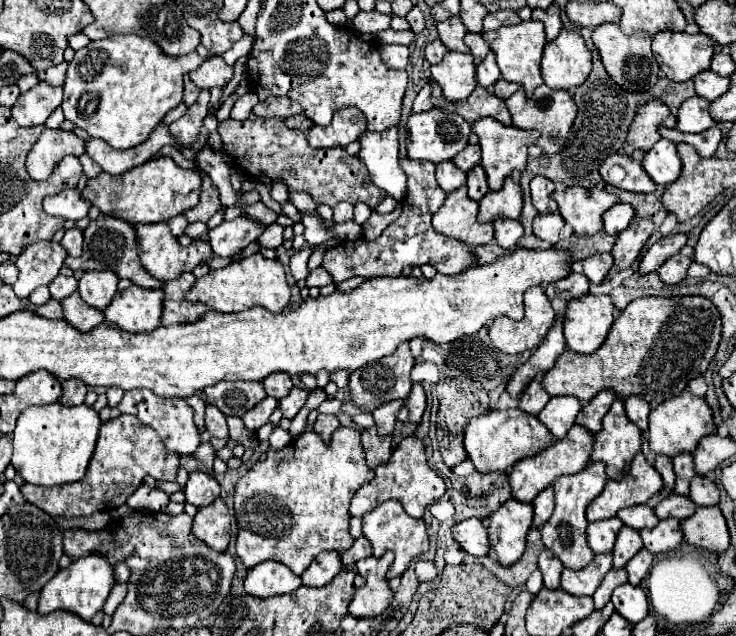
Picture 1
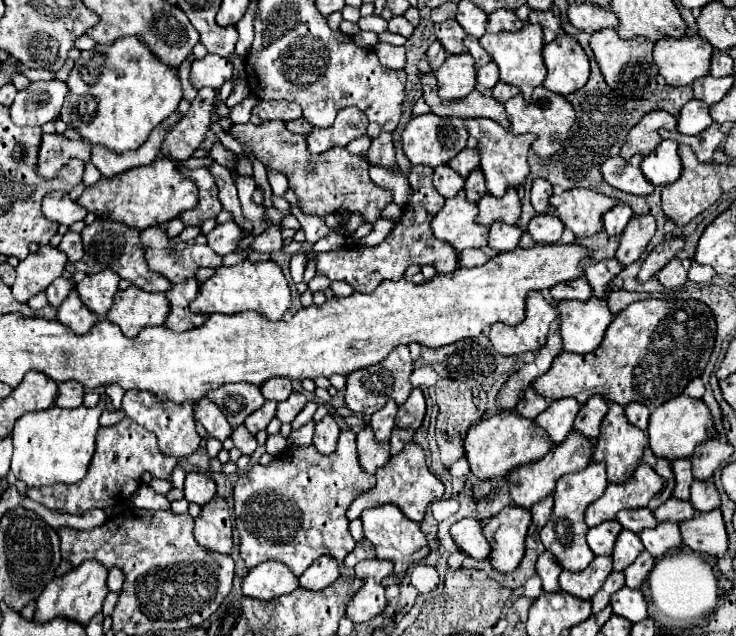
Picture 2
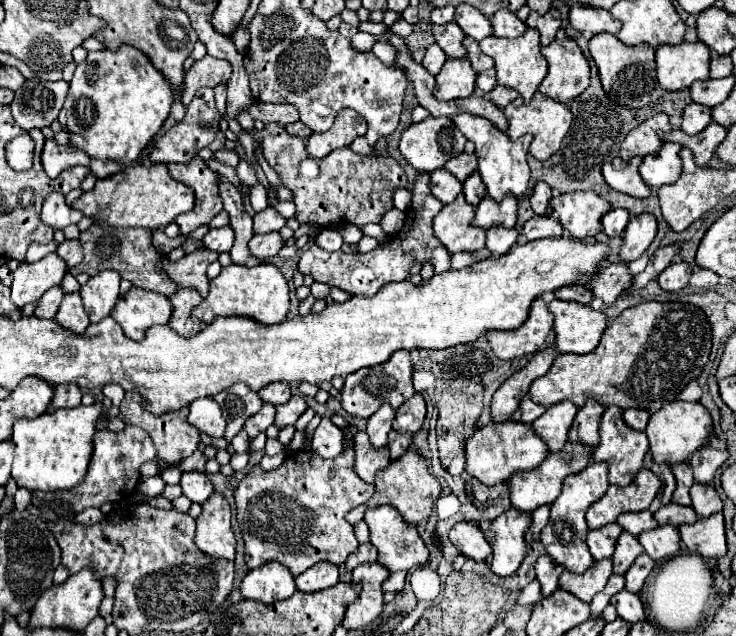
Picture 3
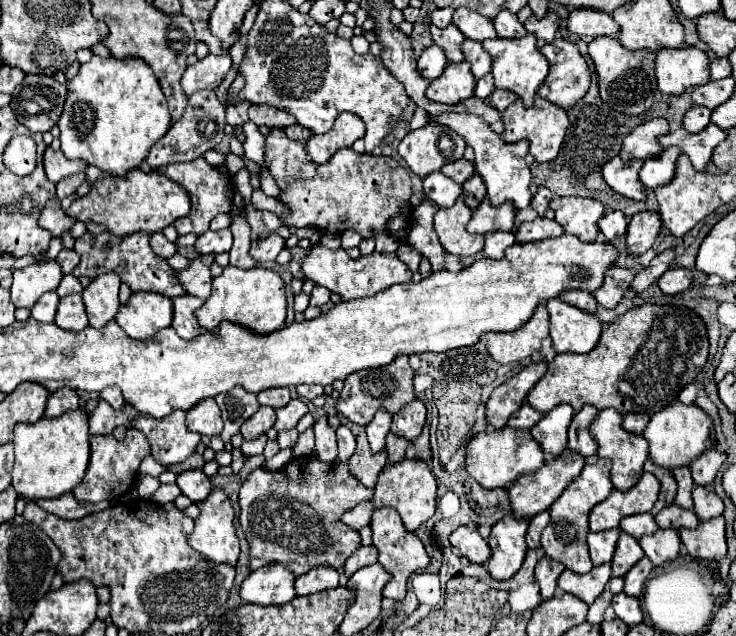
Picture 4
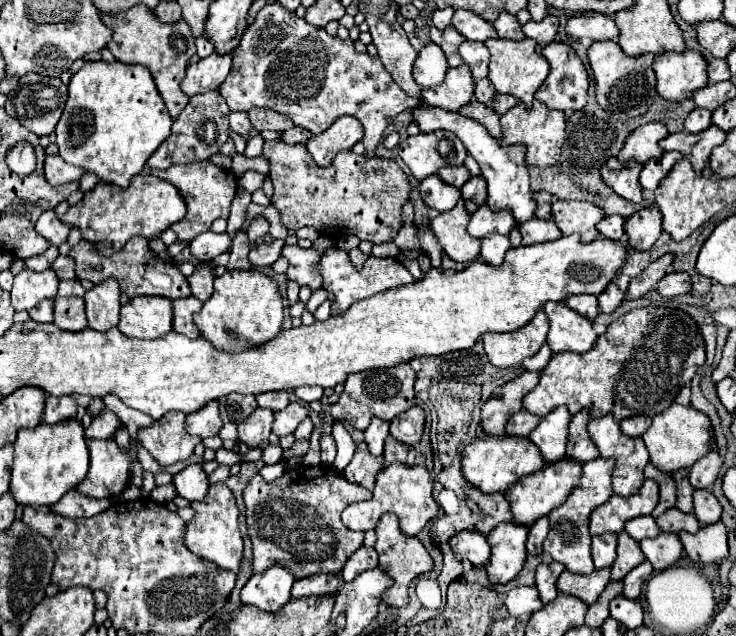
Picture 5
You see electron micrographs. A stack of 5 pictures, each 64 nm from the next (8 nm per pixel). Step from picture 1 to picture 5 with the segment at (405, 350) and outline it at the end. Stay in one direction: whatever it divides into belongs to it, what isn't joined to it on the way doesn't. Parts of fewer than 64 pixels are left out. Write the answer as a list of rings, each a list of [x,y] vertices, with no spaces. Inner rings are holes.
[[[400,362],[398,366],[392,368],[352,374],[344,382],[344,392],[340,394],[338,402],[330,406],[330,414],[334,420],[346,420],[358,430],[366,430],[374,416],[382,420],[392,420],[400,412],[414,406],[414,396],[416,396],[414,380],[416,380],[416,372],[410,368],[408,362]]]

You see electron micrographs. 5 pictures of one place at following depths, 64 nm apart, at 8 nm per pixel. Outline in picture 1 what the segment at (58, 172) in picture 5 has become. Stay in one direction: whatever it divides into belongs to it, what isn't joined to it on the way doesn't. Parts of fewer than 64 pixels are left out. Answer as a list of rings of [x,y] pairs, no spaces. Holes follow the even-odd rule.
[[[46,128],[26,156],[26,170],[32,176],[32,180],[46,180],[52,174],[58,160],[62,160],[68,154],[80,156],[82,152],[84,140],[78,138],[74,132]]]

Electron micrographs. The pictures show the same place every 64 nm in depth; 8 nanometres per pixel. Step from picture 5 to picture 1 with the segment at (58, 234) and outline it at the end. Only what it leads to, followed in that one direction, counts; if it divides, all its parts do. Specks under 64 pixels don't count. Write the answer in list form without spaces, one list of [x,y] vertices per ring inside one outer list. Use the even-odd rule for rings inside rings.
[[[68,188],[56,196],[44,198],[44,210],[52,216],[64,216],[66,220],[80,220],[88,214],[92,204],[82,196],[82,190]]]

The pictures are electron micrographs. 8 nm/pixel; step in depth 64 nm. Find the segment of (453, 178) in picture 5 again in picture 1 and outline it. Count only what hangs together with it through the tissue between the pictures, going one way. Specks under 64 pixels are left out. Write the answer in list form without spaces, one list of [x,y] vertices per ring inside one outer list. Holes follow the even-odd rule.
[[[468,144],[456,158],[454,164],[462,170],[468,172],[470,168],[474,168],[480,162],[480,144]]]

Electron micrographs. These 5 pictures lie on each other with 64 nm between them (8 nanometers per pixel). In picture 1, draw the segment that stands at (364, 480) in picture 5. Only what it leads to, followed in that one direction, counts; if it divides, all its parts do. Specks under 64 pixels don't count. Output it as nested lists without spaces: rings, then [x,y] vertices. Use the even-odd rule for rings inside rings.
[[[376,428],[362,430],[362,446],[366,450],[366,460],[370,468],[376,468],[378,464],[384,464],[390,460],[392,454],[392,436],[380,436]]]

